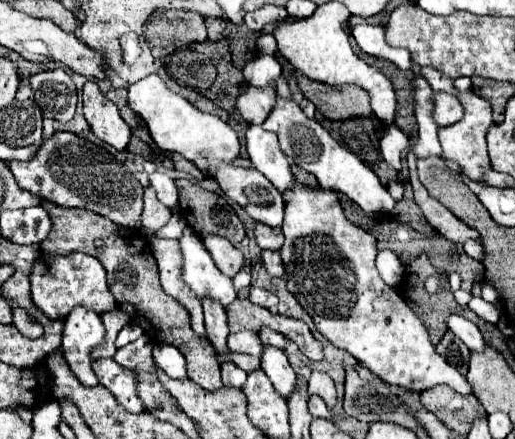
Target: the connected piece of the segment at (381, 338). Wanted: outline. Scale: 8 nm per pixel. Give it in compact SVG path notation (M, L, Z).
M295 185L291 191L285 191L285 221L283 221L283 235L285 245L281 249L281 259L285 265L287 289L295 295L301 307L313 317L317 331L327 337L335 347L351 353L361 365L365 365L373 375L377 375L387 385L397 385L407 391L421 393L435 385L449 385L457 393L469 395L471 387L467 379L451 367L431 345L427 329L417 313L401 299L393 287L389 287L377 267L375 267L375 237L367 231L353 225L339 205L337 193L311 189L305 185Z

